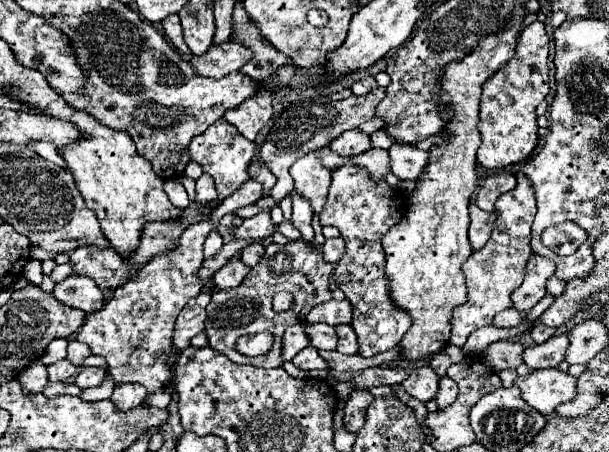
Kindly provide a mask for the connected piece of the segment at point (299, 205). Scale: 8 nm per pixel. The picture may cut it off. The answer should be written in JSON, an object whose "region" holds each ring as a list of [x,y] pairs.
{"region":[[[292,191],[290,193],[292,195],[292,207],[294,207],[294,213],[292,213],[292,223],[294,223],[294,227],[302,233],[302,239],[304,241],[308,241],[308,243],[312,243],[312,239],[314,239],[314,231],[312,231],[312,207],[308,207],[308,203],[296,193],[296,191]]]}

